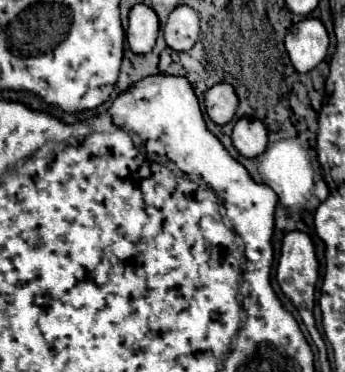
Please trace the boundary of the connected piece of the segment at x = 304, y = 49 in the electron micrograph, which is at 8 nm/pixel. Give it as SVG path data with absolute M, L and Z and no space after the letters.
M303 19L295 23L285 35L285 49L299 73L307 73L317 67L329 49L327 29L319 19Z

